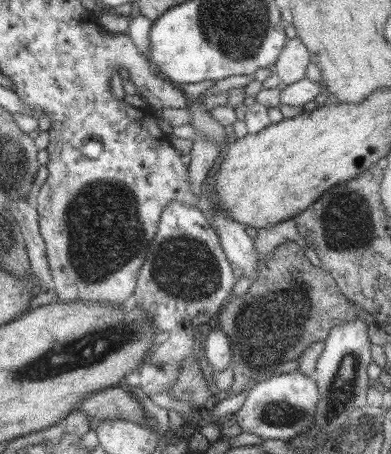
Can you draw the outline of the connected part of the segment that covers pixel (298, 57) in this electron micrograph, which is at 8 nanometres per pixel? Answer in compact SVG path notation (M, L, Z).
M297 37L286 38L286 44L282 46L280 54L274 60L274 72L279 81L290 85L296 80L305 77L306 66L308 66L309 52Z

